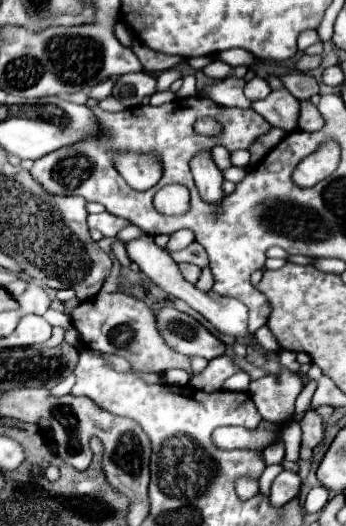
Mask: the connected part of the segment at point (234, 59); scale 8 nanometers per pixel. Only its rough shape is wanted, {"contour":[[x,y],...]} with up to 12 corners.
{"contour":[[241,49],[217,53],[217,59],[237,67],[251,67],[257,63],[253,55]]}

